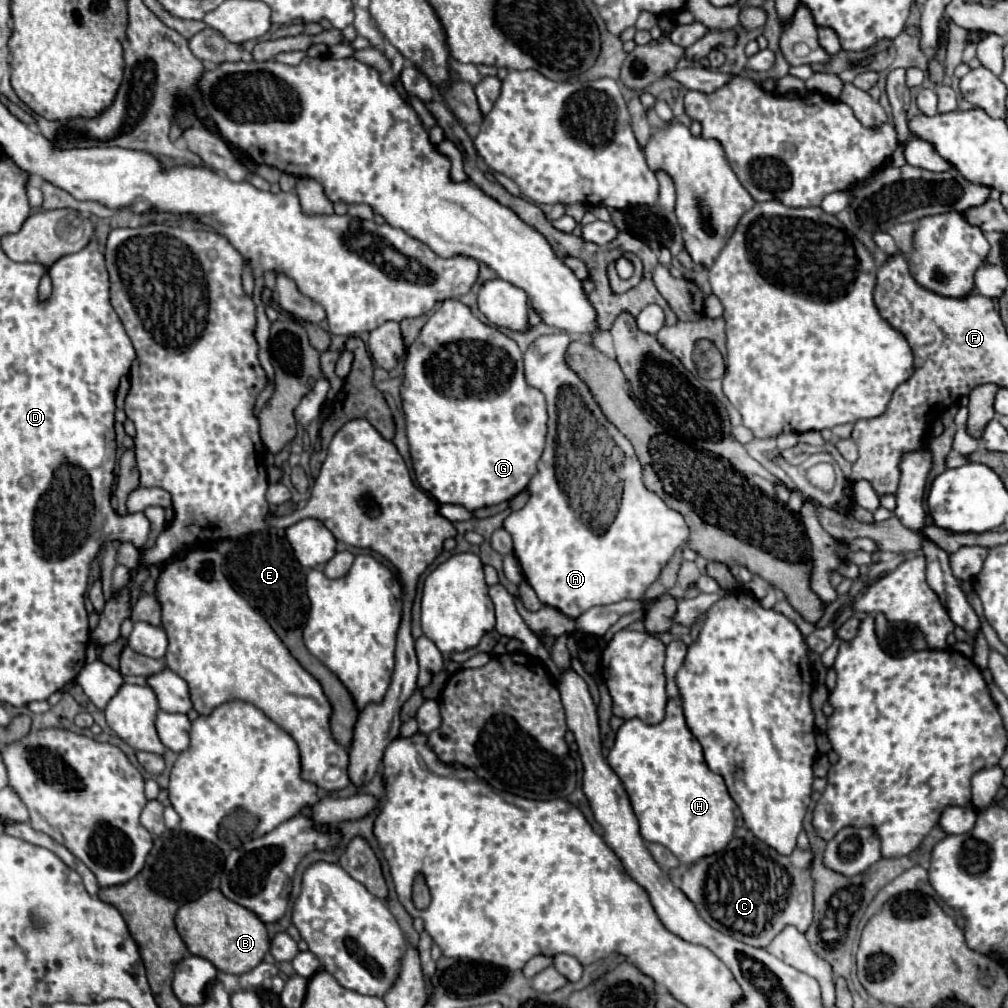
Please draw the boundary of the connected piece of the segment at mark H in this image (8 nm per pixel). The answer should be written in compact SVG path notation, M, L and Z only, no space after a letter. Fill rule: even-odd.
M680 699L668 701L666 717L658 725L646 725L638 719L624 721L624 725L616 733L614 747L610 749L606 761L622 781L638 819L640 835L648 843L664 845L682 863L694 863L702 857L708 857L710 853L718 853L718 849L724 849L730 843L736 827L736 803L732 801L724 779L718 773L710 771L710 767L706 765L698 739L686 729Z

